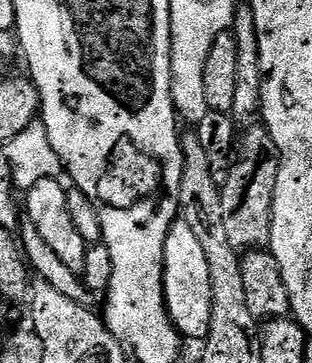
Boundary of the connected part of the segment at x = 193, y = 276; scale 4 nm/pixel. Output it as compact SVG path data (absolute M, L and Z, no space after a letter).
M183 220L173 222L170 232L166 236L164 245L164 305L168 308L168 316L173 326L180 331L185 339L198 338L204 340L210 332L211 322L211 282L210 267L206 262L206 255L198 242L198 236L190 230Z

